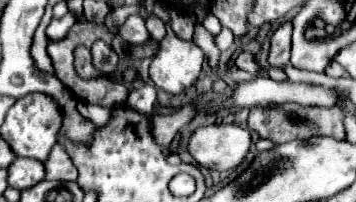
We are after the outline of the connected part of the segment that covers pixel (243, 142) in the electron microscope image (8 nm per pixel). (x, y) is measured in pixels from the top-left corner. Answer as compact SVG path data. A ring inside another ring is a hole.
M211 124L197 128L187 144L195 162L207 170L233 170L249 152L251 132L237 124Z

